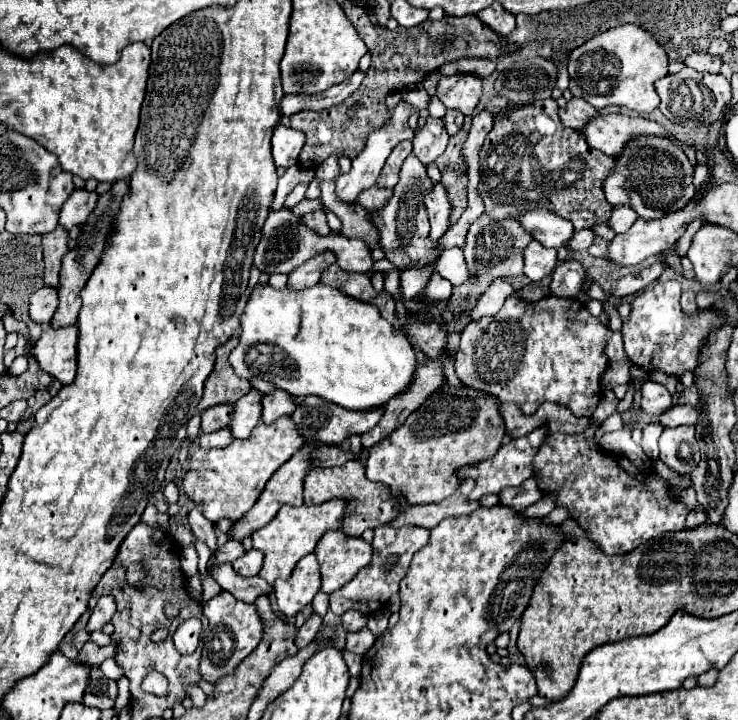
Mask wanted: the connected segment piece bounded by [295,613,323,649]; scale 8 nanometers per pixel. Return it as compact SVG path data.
M313 613L305 623L303 623L303 627L297 631L297 637L295 637L295 645L301 649L301 647L307 647L313 639L315 639L315 635L317 635L317 631L321 629L321 617L317 615L317 613Z

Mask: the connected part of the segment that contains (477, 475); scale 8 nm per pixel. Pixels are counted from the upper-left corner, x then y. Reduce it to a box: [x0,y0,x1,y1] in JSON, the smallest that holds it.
[455,427,547,501]

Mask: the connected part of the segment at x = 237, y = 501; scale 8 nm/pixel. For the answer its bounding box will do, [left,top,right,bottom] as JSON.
[181,417,303,523]

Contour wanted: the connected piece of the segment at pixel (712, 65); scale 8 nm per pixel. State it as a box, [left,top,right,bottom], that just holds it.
[683,53,721,73]

